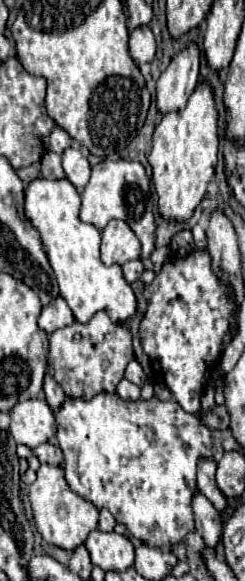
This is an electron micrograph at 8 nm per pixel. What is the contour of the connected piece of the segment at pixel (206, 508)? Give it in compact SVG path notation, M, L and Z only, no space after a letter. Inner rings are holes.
M195 491L193 495L193 515L195 515L195 529L197 533L203 535L205 545L215 547L223 531L223 521L219 511L201 491Z

